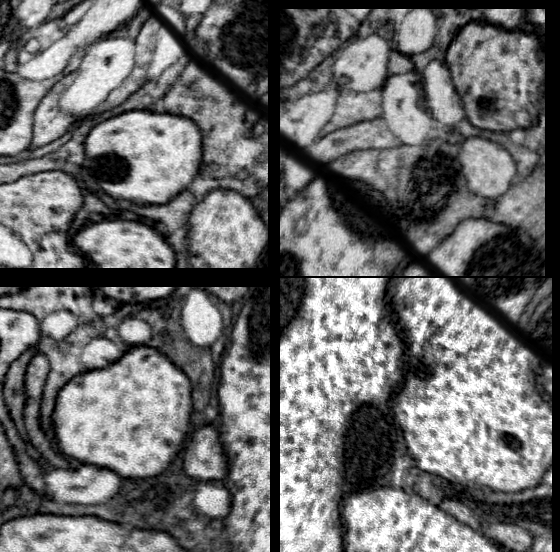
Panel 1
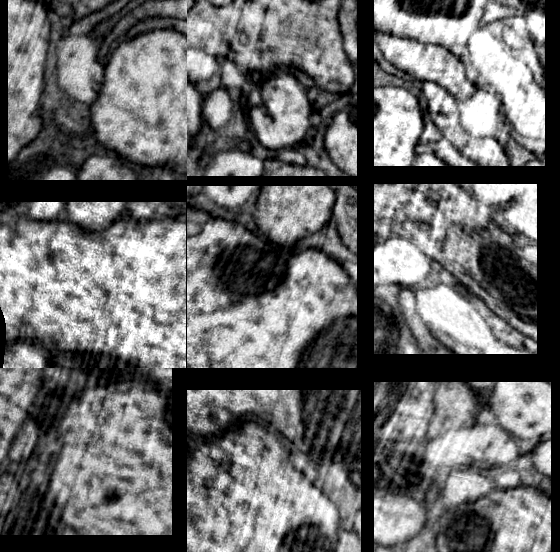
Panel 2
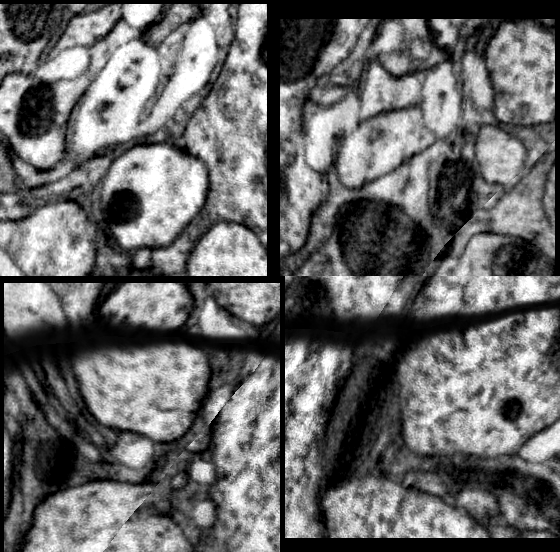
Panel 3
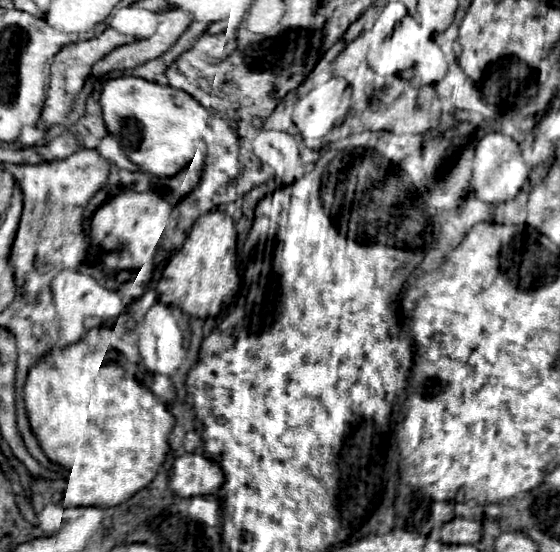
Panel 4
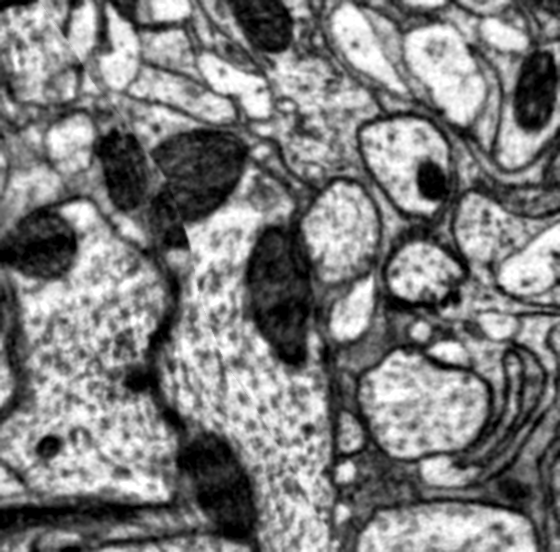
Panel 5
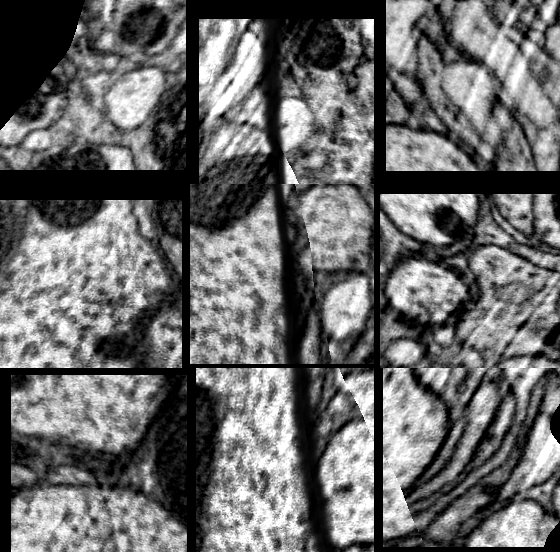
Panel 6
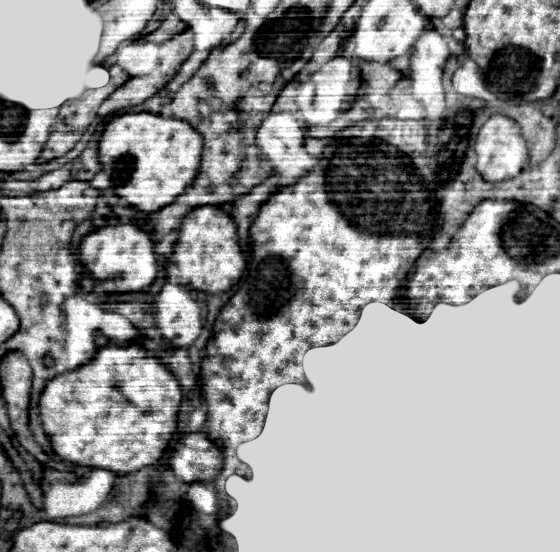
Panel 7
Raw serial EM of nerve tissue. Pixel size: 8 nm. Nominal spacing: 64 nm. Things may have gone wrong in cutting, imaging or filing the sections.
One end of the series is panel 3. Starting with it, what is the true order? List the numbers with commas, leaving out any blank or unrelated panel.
3, 5, 1, 6, 2, 7, 4

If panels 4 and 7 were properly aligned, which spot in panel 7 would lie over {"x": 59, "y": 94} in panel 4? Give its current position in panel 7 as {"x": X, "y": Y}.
{"x": 62, "y": 134}

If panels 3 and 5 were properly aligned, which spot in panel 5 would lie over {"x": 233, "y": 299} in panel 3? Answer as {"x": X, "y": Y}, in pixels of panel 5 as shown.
{"x": 352, "y": 264}

